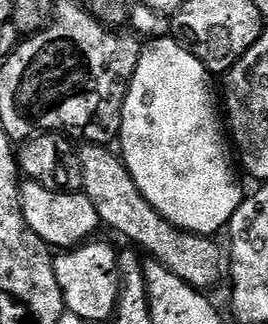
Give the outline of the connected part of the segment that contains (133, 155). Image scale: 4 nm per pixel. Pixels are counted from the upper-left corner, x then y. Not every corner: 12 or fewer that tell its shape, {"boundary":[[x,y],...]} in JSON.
{"boundary":[[143,47],[120,155],[213,237],[243,202],[211,69]]}

